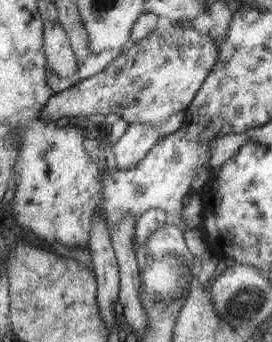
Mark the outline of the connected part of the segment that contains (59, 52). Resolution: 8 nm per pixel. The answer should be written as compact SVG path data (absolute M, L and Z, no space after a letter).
M58 21L46 23L46 60L53 73L61 78L71 78L80 70L80 62L73 53L67 31Z

